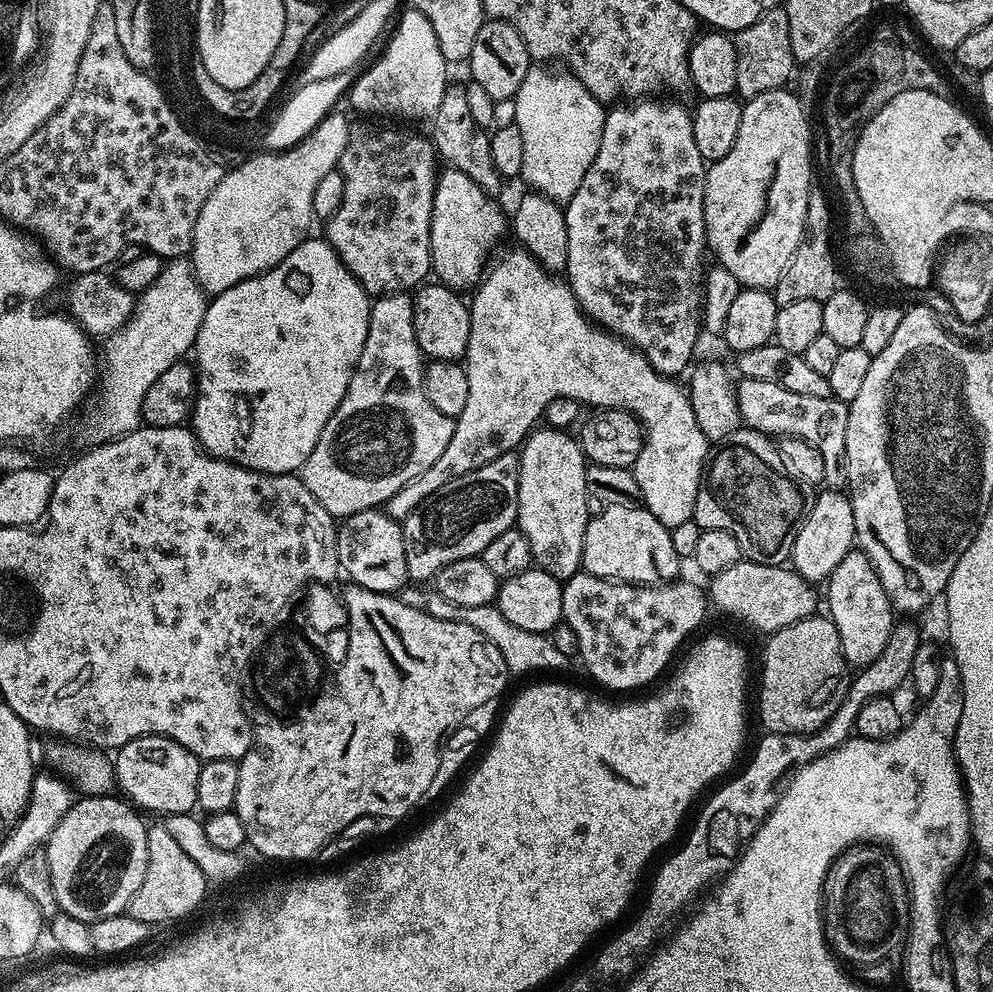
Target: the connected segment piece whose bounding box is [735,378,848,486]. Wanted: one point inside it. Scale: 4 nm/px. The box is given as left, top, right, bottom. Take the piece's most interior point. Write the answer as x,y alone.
770,407

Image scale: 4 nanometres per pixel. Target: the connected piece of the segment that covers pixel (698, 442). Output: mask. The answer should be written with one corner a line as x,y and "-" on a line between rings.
516,246
513,252
506,253
491,268
492,265
483,273
475,289
476,297
470,301
469,340
462,357
462,367
469,382
465,409
455,417
452,437
450,442
446,442
446,450
438,454
438,462
434,462
434,466
427,468
421,476
402,486
398,494
388,499
388,515
397,522
405,521
422,506
419,504
427,505
433,497
443,493
451,480
491,465
491,460
498,459
511,448
519,449
543,417
544,407
555,396
579,400
581,405
588,406
599,402
600,392
628,392
628,397
622,401
623,407
639,418
646,429
644,449
630,469
638,482
639,499
643,507
654,514
658,522
662,522
664,528
677,530
687,520
691,521
696,511
700,481
710,456
710,441
694,418
687,391
679,388
673,377
656,371
643,355
626,346
623,339
613,338
593,326
567,283
563,279
555,280
551,276
553,273
531,252

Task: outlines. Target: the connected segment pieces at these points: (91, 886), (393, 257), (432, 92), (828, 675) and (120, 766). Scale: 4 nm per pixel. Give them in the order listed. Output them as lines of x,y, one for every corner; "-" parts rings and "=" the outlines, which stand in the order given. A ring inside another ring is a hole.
109,794
77,799
67,814
57,822
46,841
46,869
52,879
51,895
56,896
60,903
59,911
65,916
73,916
85,922
119,916
136,897
138,886
142,886
142,878
146,878
148,828
136,817
137,809
131,803
123,799
115,800
114,797
115,795
=
360,128
351,133
348,138
342,158
338,165
340,177
344,180
342,200
336,212
328,217
326,227
326,239
332,245
332,249
340,255
340,260
348,267
352,276
364,287
369,297
379,298
393,294
408,294
417,286
423,285
429,279
432,272
432,243
430,242
430,226
432,225
432,202
433,194
436,192
436,178
438,165
438,153
431,139
423,140
412,132
403,132
400,128
=
409,7
409,12
401,11
390,35
384,53
365,70
357,75
347,93
349,100
360,112
373,112
376,116
405,116
408,120
420,120
423,116
431,117
449,87
448,71
450,65
445,60
438,46
434,26
416,7
=
812,614
771,633
760,664
760,724
768,734
811,734
833,716
844,701
846,665
836,624
827,615
=
155,734
140,736
115,753
116,783
119,791
124,791
123,795
137,809
168,812
164,814
169,817
188,814
197,807
201,763
193,752
182,747
177,740

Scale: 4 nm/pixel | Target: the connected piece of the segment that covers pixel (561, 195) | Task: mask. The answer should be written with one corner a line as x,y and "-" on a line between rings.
529,71
515,94
514,126
522,136
520,176
529,189
557,202
567,202
582,186
586,170
598,154
602,142
606,108
571,75
551,76
548,72

